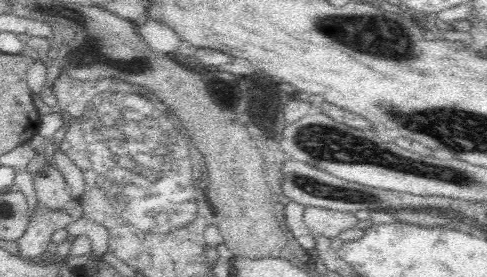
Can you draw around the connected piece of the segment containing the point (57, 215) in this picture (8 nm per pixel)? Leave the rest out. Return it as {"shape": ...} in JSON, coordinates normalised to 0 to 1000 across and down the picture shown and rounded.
{"shape":[[[78,740],[72,773],[62,780],[53,838],[37,863],[35,928],[70,942],[90,910],[99,910],[99,888],[109,852],[109,838],[131,827],[150,798],[150,787],[131,758],[99,758]]]}

